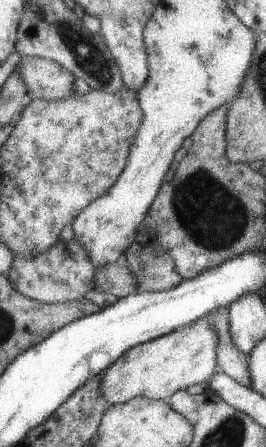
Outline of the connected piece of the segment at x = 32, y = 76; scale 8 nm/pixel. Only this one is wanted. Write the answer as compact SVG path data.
M25 56L17 67L33 99L62 100L72 94L76 75L51 58Z

